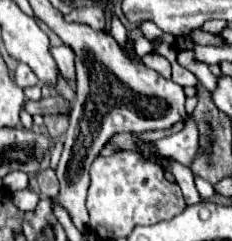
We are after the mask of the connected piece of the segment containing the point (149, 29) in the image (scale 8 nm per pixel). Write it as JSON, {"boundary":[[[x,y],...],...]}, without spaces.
{"boundary":[[[141,22],[139,24],[141,28],[141,34],[147,38],[147,40],[173,40],[171,34],[165,34],[161,28],[157,28],[153,22]]]}

